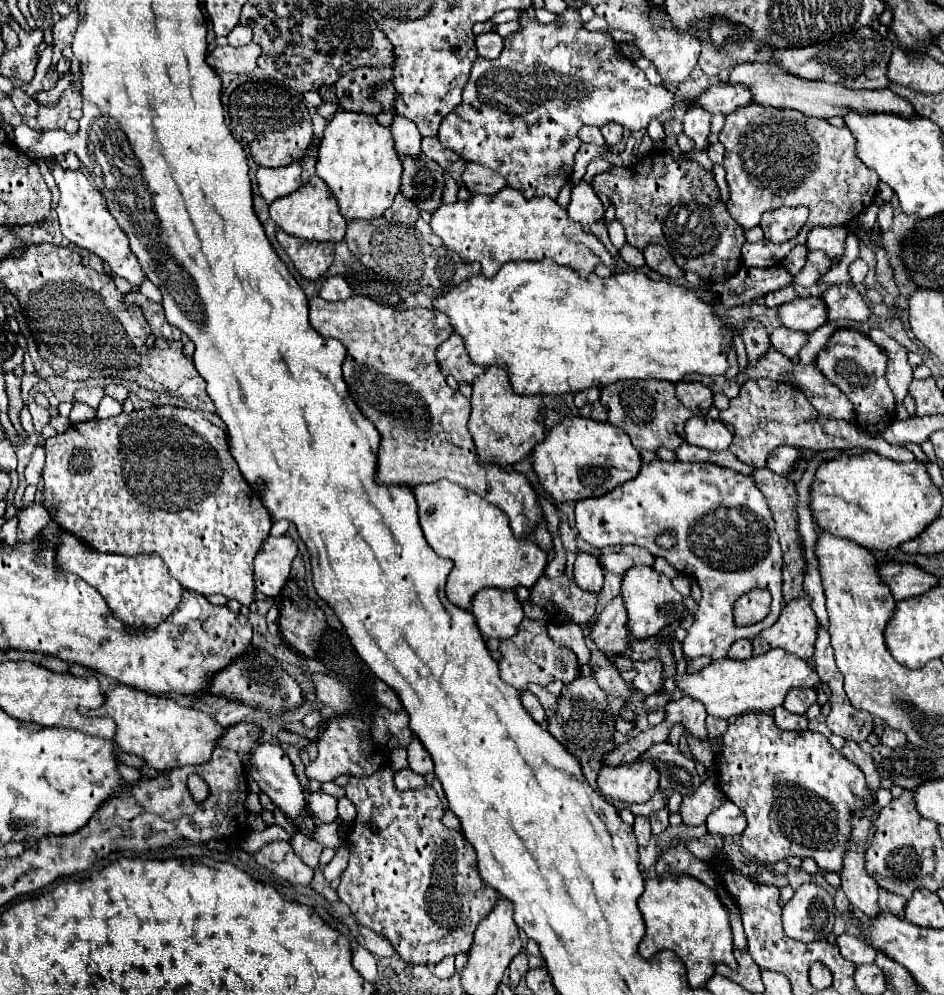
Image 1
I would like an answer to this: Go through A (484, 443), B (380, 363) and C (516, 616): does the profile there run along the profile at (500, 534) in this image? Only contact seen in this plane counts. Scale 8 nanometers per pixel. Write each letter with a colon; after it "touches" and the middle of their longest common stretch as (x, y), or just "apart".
A: apart
B: touches (482, 498)
C: touches (485, 588)

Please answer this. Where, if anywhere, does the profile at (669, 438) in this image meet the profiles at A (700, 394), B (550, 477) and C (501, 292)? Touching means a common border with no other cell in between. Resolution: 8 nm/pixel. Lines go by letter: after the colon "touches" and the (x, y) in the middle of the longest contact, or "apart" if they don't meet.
A: touches (681, 402)
B: touches (625, 434)
C: touches (639, 378)

